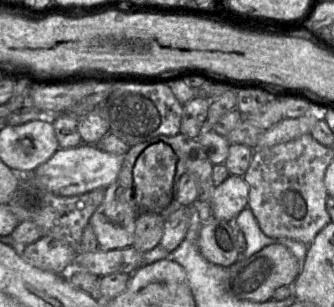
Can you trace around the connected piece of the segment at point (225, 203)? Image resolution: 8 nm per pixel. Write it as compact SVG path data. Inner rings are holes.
M229 175L214 189L210 207L215 219L230 221L248 204L249 187L243 176Z

